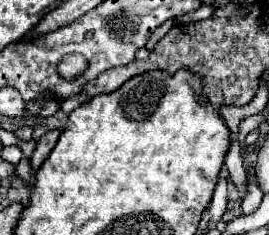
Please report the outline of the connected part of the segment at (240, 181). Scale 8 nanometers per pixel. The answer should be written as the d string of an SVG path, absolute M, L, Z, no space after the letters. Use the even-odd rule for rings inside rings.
M233 136L231 138L231 148L229 148L227 156L225 156L225 166L227 166L227 170L231 174L231 180L235 182L235 186L241 188L241 190L245 190L247 188L247 172L245 172L243 158L241 158L239 150L241 150L241 146L239 146L237 138Z

